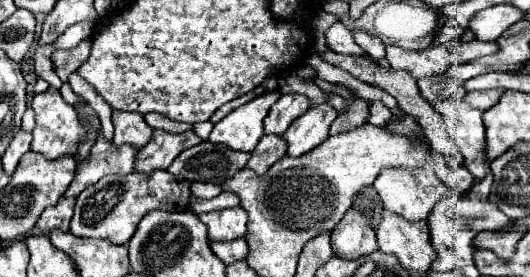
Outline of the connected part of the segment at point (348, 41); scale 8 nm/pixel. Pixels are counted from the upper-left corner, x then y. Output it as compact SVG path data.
M343 23L331 25L331 29L325 31L325 41L327 41L329 49L333 49L333 51L337 51L337 53L359 55L359 57L365 57L365 55L367 55L367 53L353 41L353 35L345 29Z

